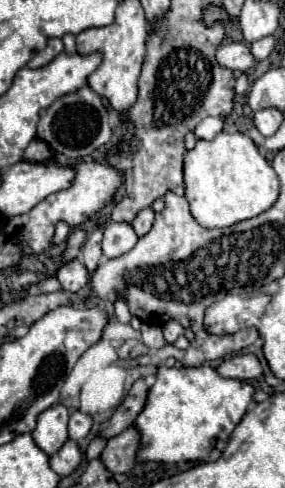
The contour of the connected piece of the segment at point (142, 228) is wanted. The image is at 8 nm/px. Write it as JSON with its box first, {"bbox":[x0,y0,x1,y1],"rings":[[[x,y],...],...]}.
{"bbox":[131,208,155,236],"rings":[[[151,208],[141,210],[141,212],[135,216],[135,220],[131,222],[131,226],[133,226],[135,234],[137,234],[137,236],[147,234],[147,232],[151,230],[151,226],[153,226],[153,218],[155,218],[155,212],[153,212]]]}

